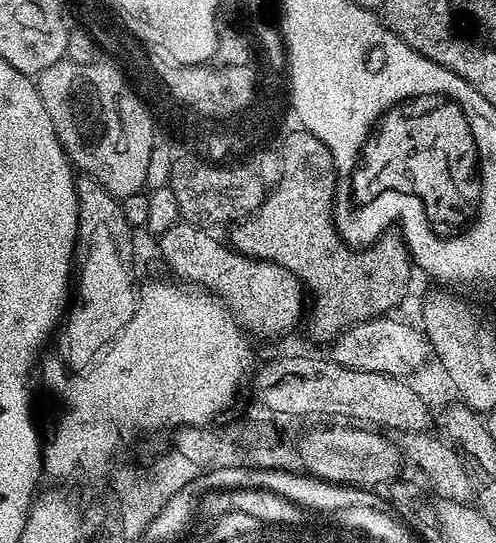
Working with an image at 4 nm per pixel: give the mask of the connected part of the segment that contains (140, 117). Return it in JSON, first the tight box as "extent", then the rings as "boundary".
{"extent":[35,62,152,198],"boundary":[[[54,62],[54,66],[46,66],[46,70],[42,70],[35,81],[38,94],[42,98],[42,106],[46,106],[50,122],[54,122],[58,142],[72,161],[73,169],[91,176],[117,198],[145,191],[151,154],[149,144],[152,143],[152,128],[149,128],[148,116],[140,104],[136,103],[136,99],[133,99],[128,88],[120,84],[120,77],[116,76],[116,72],[108,72],[108,68]]]}

